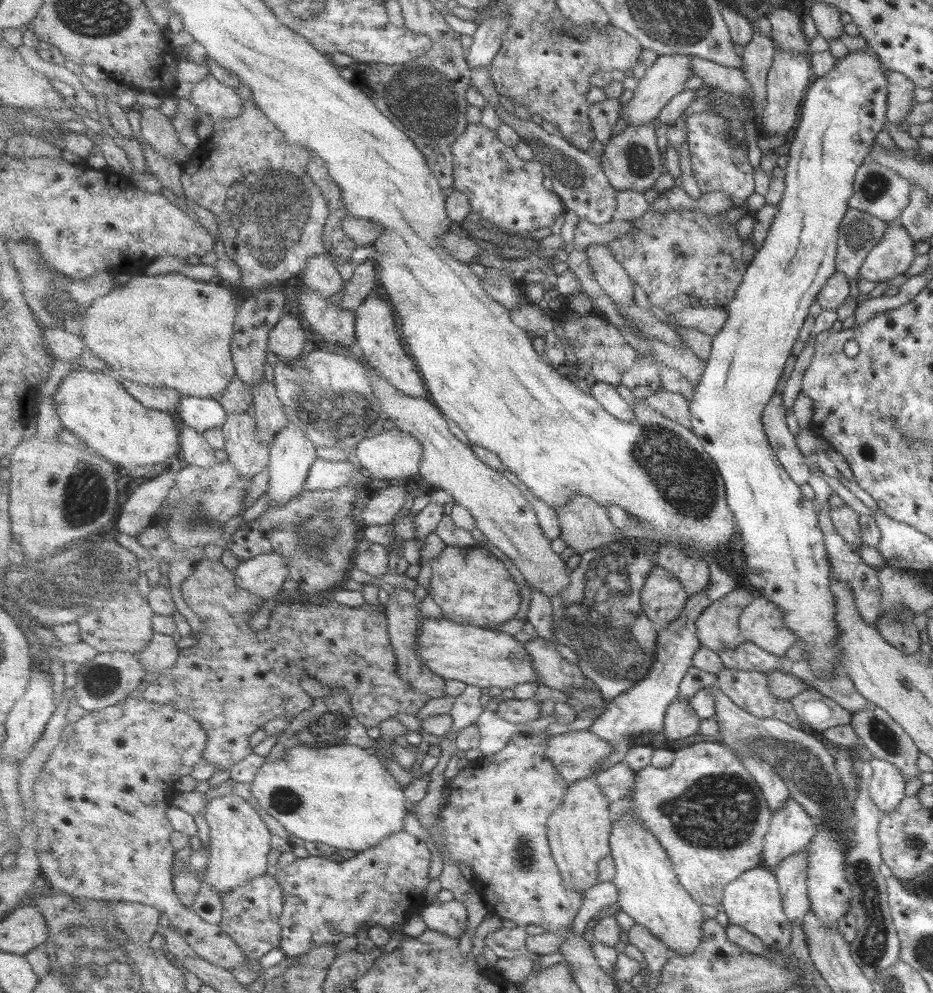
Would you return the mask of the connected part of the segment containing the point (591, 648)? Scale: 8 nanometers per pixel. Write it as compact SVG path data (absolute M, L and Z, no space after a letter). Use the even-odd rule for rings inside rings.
M620 544L610 545L606 549L590 550L582 557L583 561L574 572L568 567L572 578L570 587L551 598L556 610L556 643L569 646L578 654L577 665L590 680L597 682L605 698L611 702L617 696L626 694L628 689L633 689L636 682L647 678L654 666L658 666L656 644L660 628L647 616L643 598L646 584L653 576L654 560L648 554L636 556L634 550L623 548Z

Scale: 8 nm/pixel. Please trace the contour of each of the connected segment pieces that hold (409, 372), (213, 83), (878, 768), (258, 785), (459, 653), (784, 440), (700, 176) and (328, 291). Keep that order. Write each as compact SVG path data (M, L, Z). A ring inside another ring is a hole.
M368 297L357 309L357 344L366 361L385 375L394 386L415 397L432 398L427 384L422 382L422 374L418 372L416 362L404 350L402 336L398 334L398 322L394 318L394 310L386 304L386 298Z
M210 74L193 90L193 102L201 110L196 122L199 124L201 120L209 118L218 125L226 118L238 118L243 114L246 101L238 90L220 83L218 78Z
M872 757L872 779L866 785L869 797L882 814L892 812L904 798L905 778L894 764L881 758Z
M300 745L288 749L282 758L266 760L259 768L251 792L289 833L304 841L325 842L357 853L404 831L410 809L408 796L396 776L374 755L374 750L358 745L322 749Z
M443 617L425 618L419 636L419 653L422 662L446 680L460 680L484 688L497 686L506 692L518 684L542 682L526 645L514 635L496 629L466 625Z
M778 389L764 407L762 424L780 464L786 469L790 478L800 486L808 483L808 477L812 472L808 466L809 458L802 454L795 436L787 427L785 413L781 391Z
M698 113L686 119L688 144L692 156L692 170L702 194L719 191L730 195L733 208L741 207L738 202L746 202L754 192L752 166L748 162L747 143L733 142L733 128L730 128L730 116L722 113Z
M330 253L315 254L303 274L305 284L324 298L340 296L347 282L337 263Z

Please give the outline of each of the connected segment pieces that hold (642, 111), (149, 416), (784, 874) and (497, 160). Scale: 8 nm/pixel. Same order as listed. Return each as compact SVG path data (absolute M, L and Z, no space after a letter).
M670 55L659 56L659 59L650 67L638 88L635 90L634 98L628 103L624 103L624 109L619 114L626 120L628 129L631 126L644 126L660 118L662 110L682 92L686 91L688 80L695 76L693 63L690 55Z
M75 368L62 380L56 394L56 406L63 423L80 438L84 438L94 450L116 464L124 464L126 470L142 466L150 468L160 462L172 460L180 452L180 430L176 418L169 411L142 406L118 380L116 373L90 372Z
M806 848L778 863L773 873L779 884L784 914L791 927L792 922L800 924L811 905L805 881L807 877Z
M481 123L470 124L468 131L458 139L453 147L455 154L454 188L468 195L476 219L492 221L499 227L524 234L532 232L532 230L554 226L556 220L565 214L565 210L567 210L565 203L561 201L560 196L555 191L548 190L544 184L545 170L543 164L535 158L531 161L520 158L514 147L504 144L492 128Z

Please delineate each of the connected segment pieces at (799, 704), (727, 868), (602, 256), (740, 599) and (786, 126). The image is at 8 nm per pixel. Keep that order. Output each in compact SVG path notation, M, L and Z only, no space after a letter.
M802 681L807 689L793 696L793 704L798 718L812 728L813 732L822 732L833 726L849 724L851 712L842 708L836 701L820 694L809 682Z
M702 741L694 743L693 745L688 745L683 749L677 751L677 757L674 764L670 768L662 768L652 765L648 765L645 769L637 772L637 783L635 786L635 791L631 794L633 801L629 801L624 798L620 802L614 803L611 806L611 811L615 818L624 817L626 813L634 811L642 821L644 821L645 826L648 826L658 838L661 839L661 843L669 850L670 856L675 862L677 867L678 876L681 878L682 884L693 894L693 897L700 904L708 904L710 906L717 907L724 900L724 890L725 886L729 885L730 882L736 881L742 873L746 870L758 867L758 862L760 862L760 854L762 854L764 837L769 829L771 812L767 800L764 798L761 787L756 786L757 782L752 780L753 776L750 776L746 772L745 765L741 762L740 757L734 754L734 751L724 744L710 741Z
M591 244L585 249L597 281L604 290L621 304L636 304L635 282L612 249L606 244Z
M748 586L737 588L702 611L697 622L699 644L720 655L748 640L741 629L740 616L754 596Z
M774 45L774 59L767 75L767 102L762 114L762 122L759 122L759 129L762 129L774 137L776 134L786 135L794 126L798 118L798 109L801 106L802 98L813 83L815 74L810 65L809 54L794 55L790 51L782 51L782 48Z

